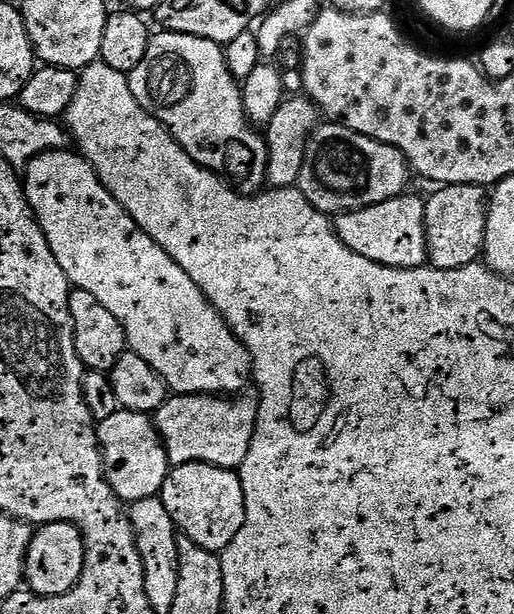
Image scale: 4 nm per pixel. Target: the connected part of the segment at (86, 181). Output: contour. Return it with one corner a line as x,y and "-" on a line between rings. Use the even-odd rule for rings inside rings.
70,148
50,149
34,157
32,161
28,161
25,172
27,172
27,177
25,173
22,178
23,190
27,192
29,207
35,212
41,231
49,243
49,251
53,251
57,263
61,263
61,271
65,271
65,275
72,286
81,291
89,291
89,295
93,295
93,299
97,299
97,303
101,303
101,307
105,307
105,311
110,311
113,319
117,319
121,323
121,327
127,332
128,350
137,354
149,367
153,367
153,371
167,385
172,394
240,394
244,390
242,389
243,384
246,381
248,384
249,374
252,372
249,351
240,343
232,329
224,323
222,315
211,306
211,300
203,294
201,287
197,287
197,283
193,283
193,279
189,279
189,275
185,275
185,271
181,271
181,267
177,267
177,263
173,258
161,246
153,243
153,239
149,239
149,235
145,235
145,231
141,231
141,227
137,227
137,223
127,214
125,207
121,207
121,203
117,203
117,199
113,199
111,192
101,183
94,167
78,152
72,151

